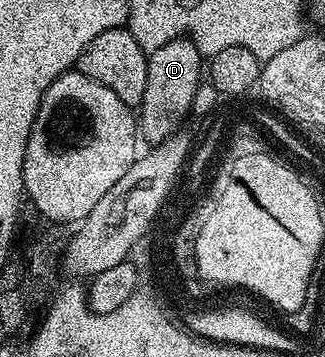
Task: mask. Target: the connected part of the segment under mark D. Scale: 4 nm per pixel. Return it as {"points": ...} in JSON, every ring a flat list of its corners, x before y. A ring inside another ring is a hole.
{"points":[[189,38,165,42,165,46,149,53,145,70,145,92,137,109,137,132,142,139,144,136,148,140,148,145,156,146,180,131,182,124,179,123,187,115,192,115,193,98,204,76,205,57]]}

